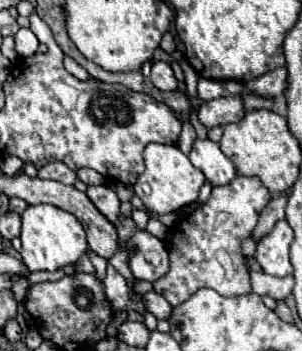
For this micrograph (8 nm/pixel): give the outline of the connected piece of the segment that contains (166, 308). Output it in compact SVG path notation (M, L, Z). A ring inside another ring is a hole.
M156 291L152 293L146 293L144 295L144 303L146 303L146 309L156 317L156 319L168 319L172 315L172 305Z

